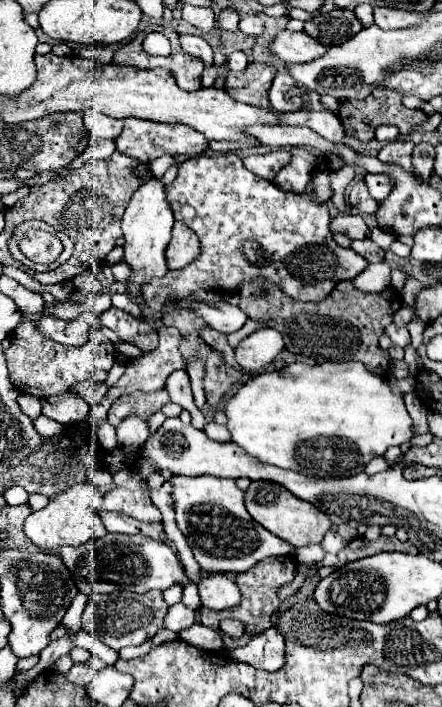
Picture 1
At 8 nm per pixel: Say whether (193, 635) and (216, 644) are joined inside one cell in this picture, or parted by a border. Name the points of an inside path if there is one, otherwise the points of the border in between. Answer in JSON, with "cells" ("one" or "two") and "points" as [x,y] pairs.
{"cells":"one","points":[[205,641]]}

